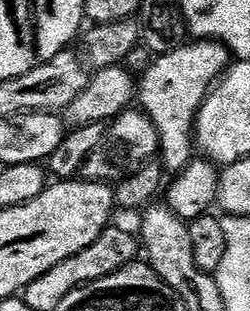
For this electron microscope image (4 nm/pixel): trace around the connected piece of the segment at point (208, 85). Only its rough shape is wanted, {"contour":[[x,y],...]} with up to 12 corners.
{"contour":[[213,39],[158,56],[137,99],[161,163],[192,162],[198,109],[230,63]]}

